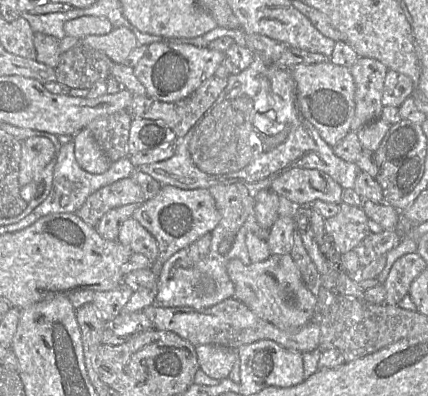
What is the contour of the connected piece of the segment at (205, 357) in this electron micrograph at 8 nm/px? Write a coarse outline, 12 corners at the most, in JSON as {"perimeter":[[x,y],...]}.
{"perimeter":[[195,347],[200,370],[208,377],[228,378],[236,349]]}

